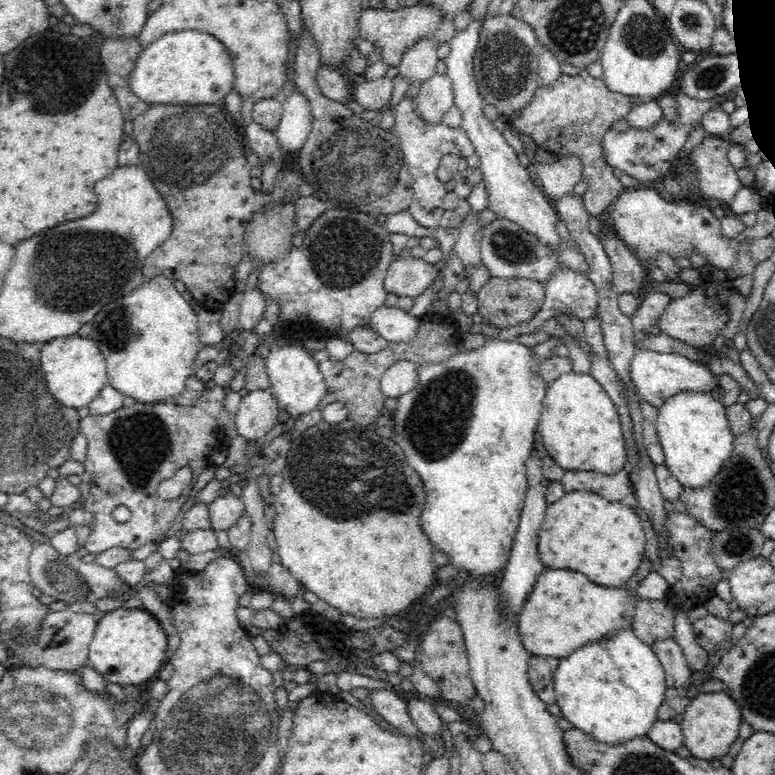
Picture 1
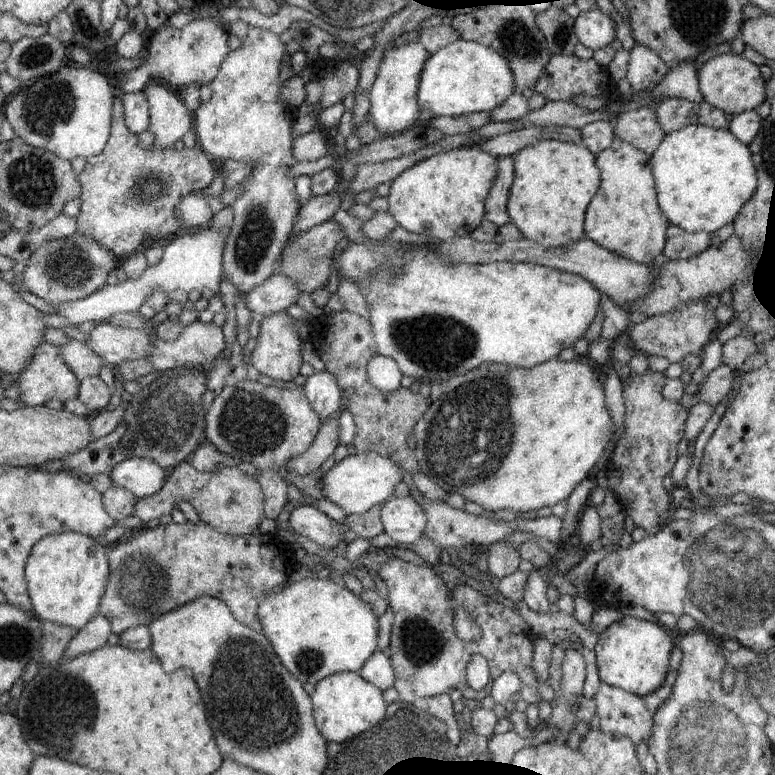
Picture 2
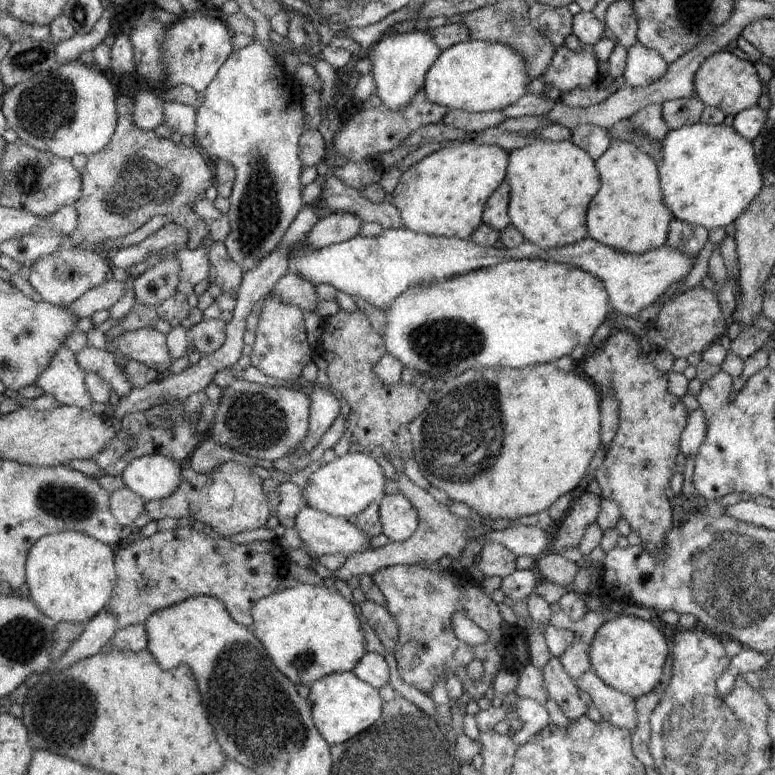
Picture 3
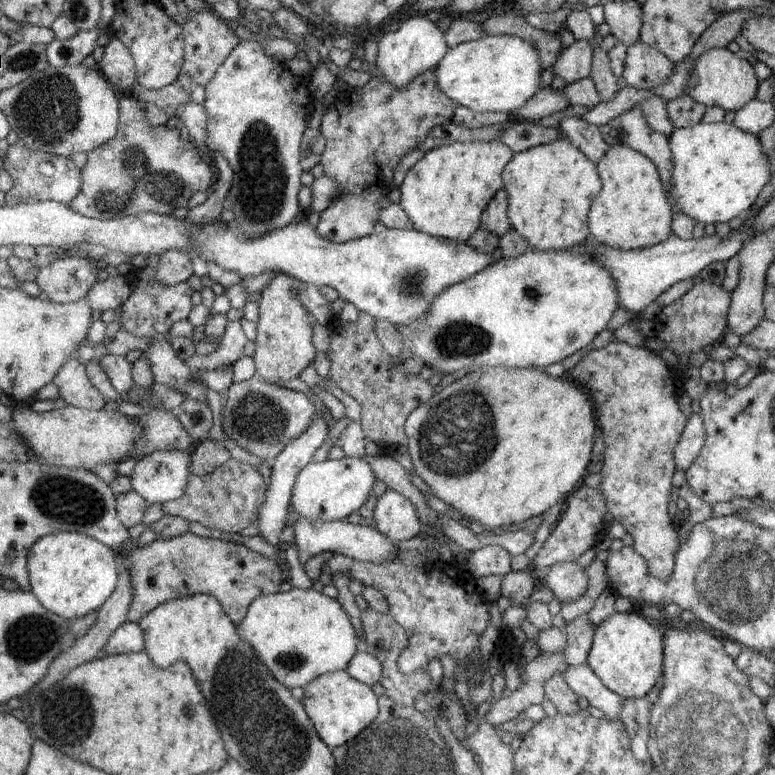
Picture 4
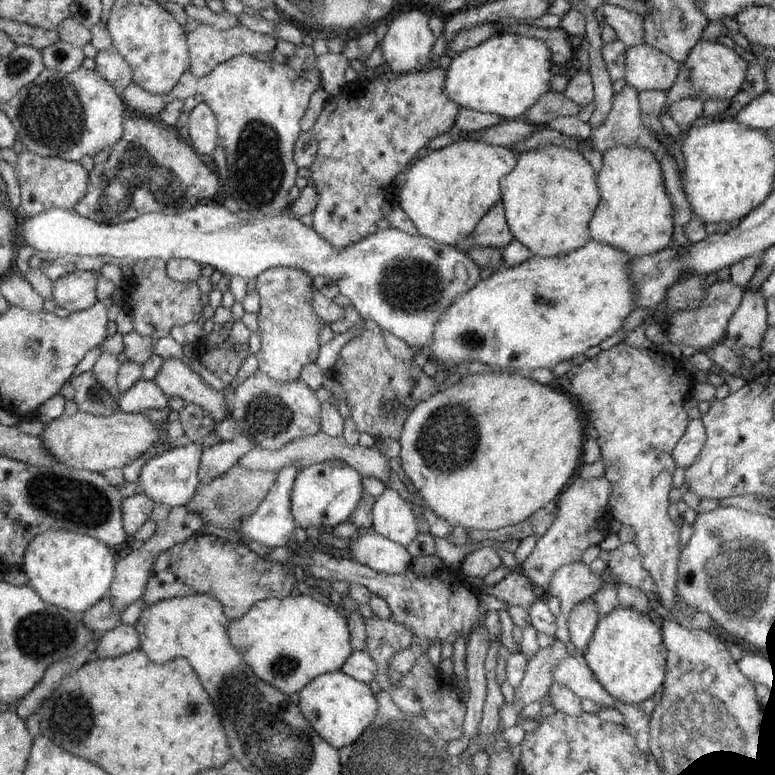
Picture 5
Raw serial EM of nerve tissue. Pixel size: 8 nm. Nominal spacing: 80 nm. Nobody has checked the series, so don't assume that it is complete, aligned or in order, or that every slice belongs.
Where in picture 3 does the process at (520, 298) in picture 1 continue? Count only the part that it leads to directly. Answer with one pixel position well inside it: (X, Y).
(340, 226)

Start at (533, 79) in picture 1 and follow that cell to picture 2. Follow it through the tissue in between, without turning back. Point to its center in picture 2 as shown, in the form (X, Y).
(66, 270)

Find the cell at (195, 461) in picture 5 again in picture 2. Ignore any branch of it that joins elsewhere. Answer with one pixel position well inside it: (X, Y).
(143, 477)

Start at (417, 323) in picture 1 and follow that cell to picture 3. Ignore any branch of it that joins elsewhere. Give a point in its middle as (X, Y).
(325, 409)

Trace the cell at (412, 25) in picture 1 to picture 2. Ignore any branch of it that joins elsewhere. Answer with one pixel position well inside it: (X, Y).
(47, 378)

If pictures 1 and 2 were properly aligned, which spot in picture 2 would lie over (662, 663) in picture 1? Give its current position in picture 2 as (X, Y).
(673, 128)

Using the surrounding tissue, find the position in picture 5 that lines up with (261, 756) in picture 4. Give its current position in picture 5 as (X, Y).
(263, 756)

